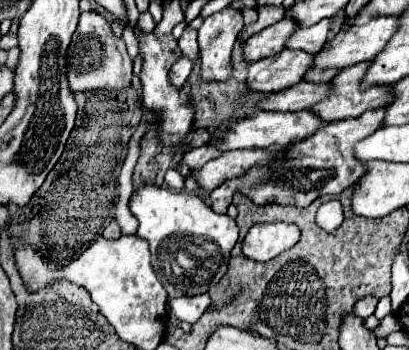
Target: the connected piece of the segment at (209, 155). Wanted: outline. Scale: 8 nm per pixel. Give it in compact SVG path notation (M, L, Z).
M206 144L205 146L200 146L192 149L190 152L186 153L179 165L188 165L191 170L200 168L206 164L209 160L215 159L223 154L217 148L211 146L211 144Z

